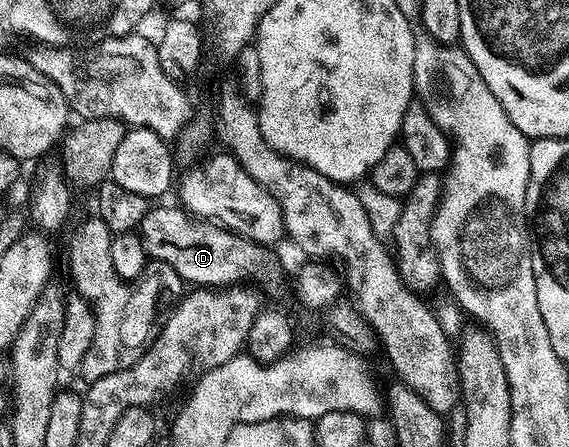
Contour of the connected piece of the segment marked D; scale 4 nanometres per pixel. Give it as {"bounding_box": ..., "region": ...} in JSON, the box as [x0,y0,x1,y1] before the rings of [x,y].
{"bounding_box":[140,207,282,289],"region":[[[151,207],[142,220],[140,235],[147,257],[172,264],[175,274],[187,285],[238,286],[250,282],[246,280],[255,280],[262,289],[278,288],[282,284],[282,264],[273,247],[248,240],[213,220],[191,216],[181,207]]]}

